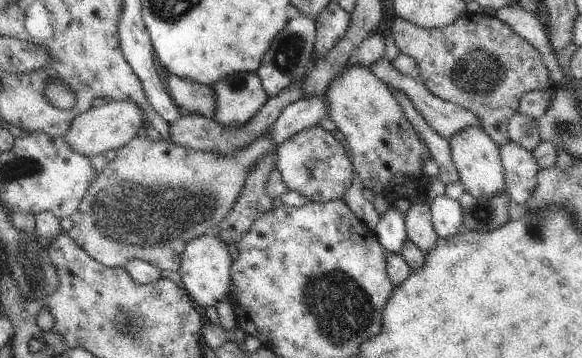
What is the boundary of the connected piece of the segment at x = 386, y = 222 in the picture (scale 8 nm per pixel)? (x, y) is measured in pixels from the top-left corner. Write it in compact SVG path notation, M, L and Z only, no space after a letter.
M392 203L373 228L380 244L388 253L400 253L404 240L407 239L405 216L406 213L400 212Z

